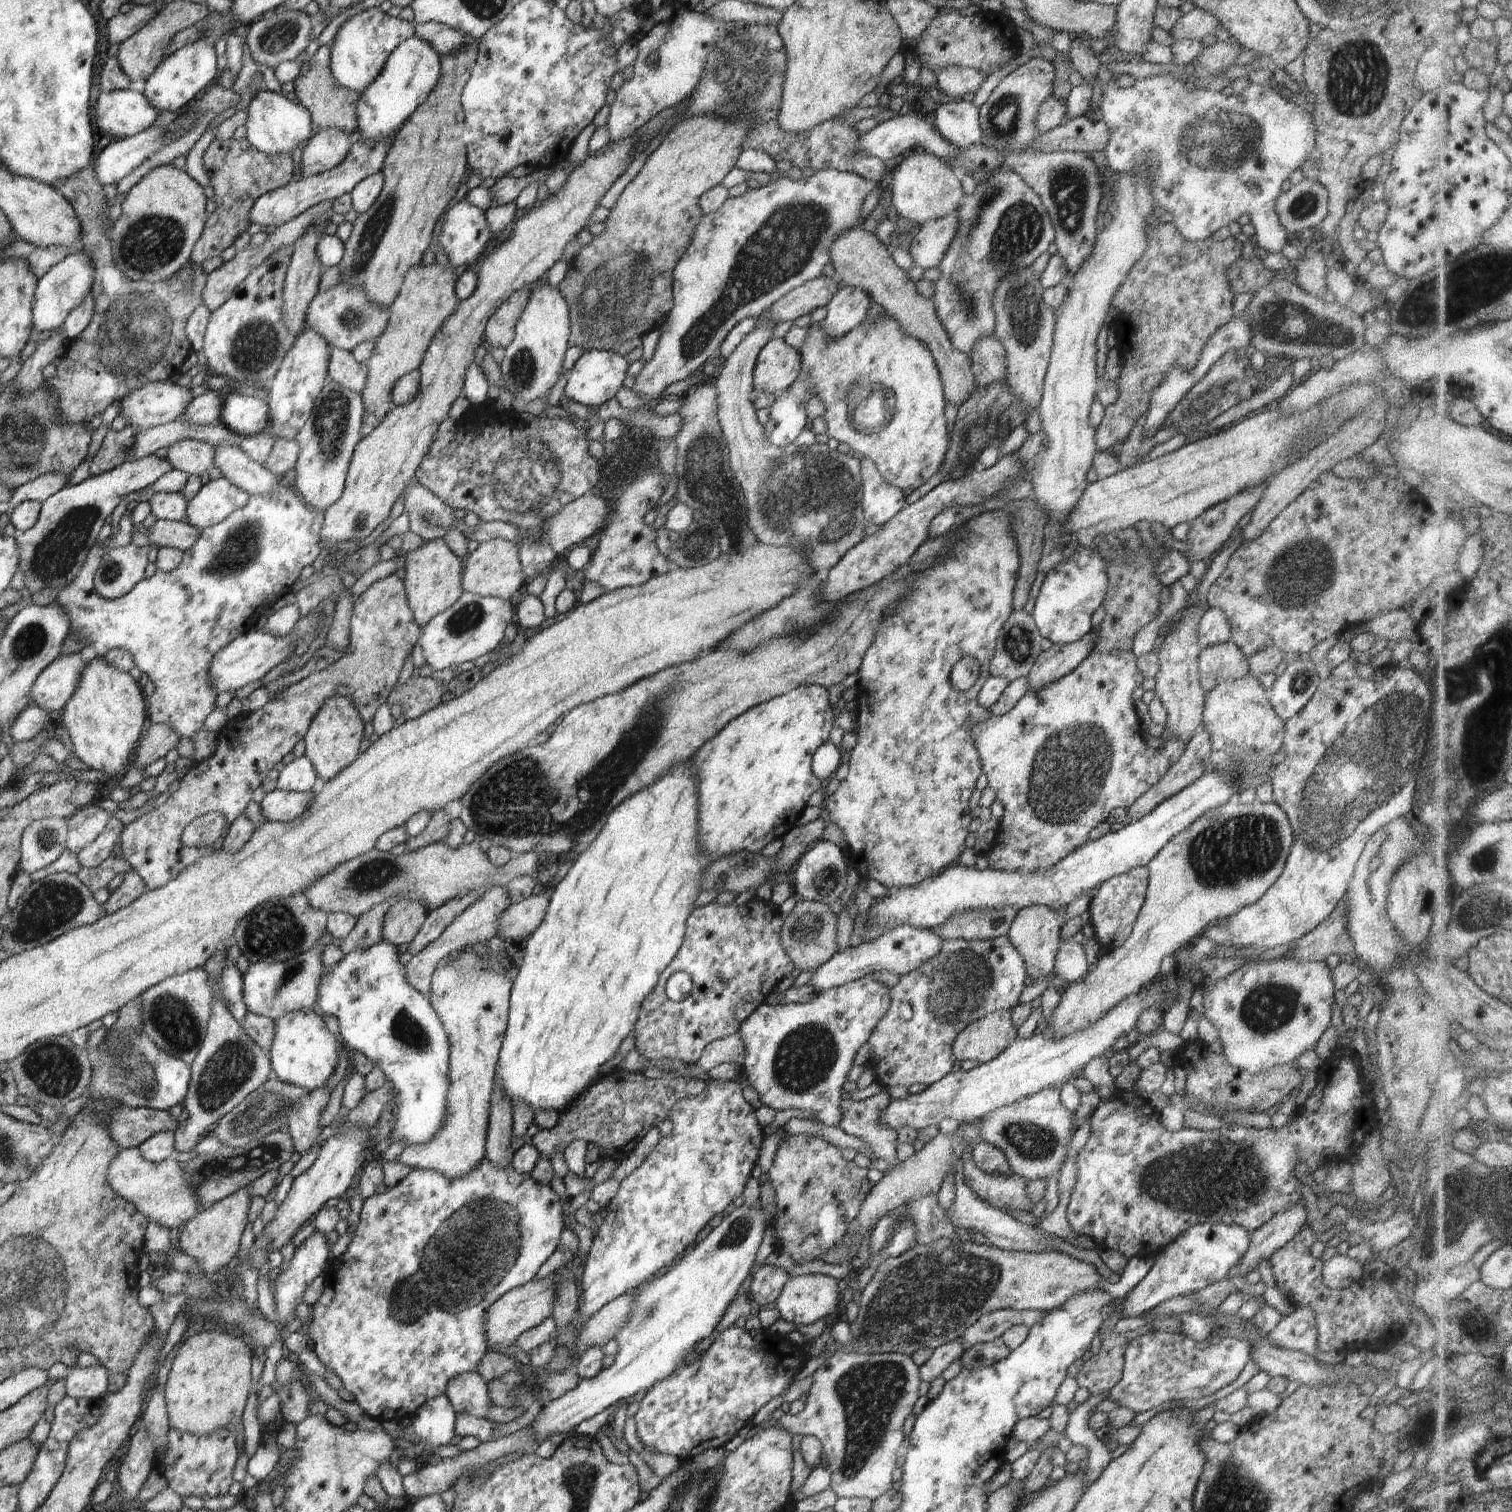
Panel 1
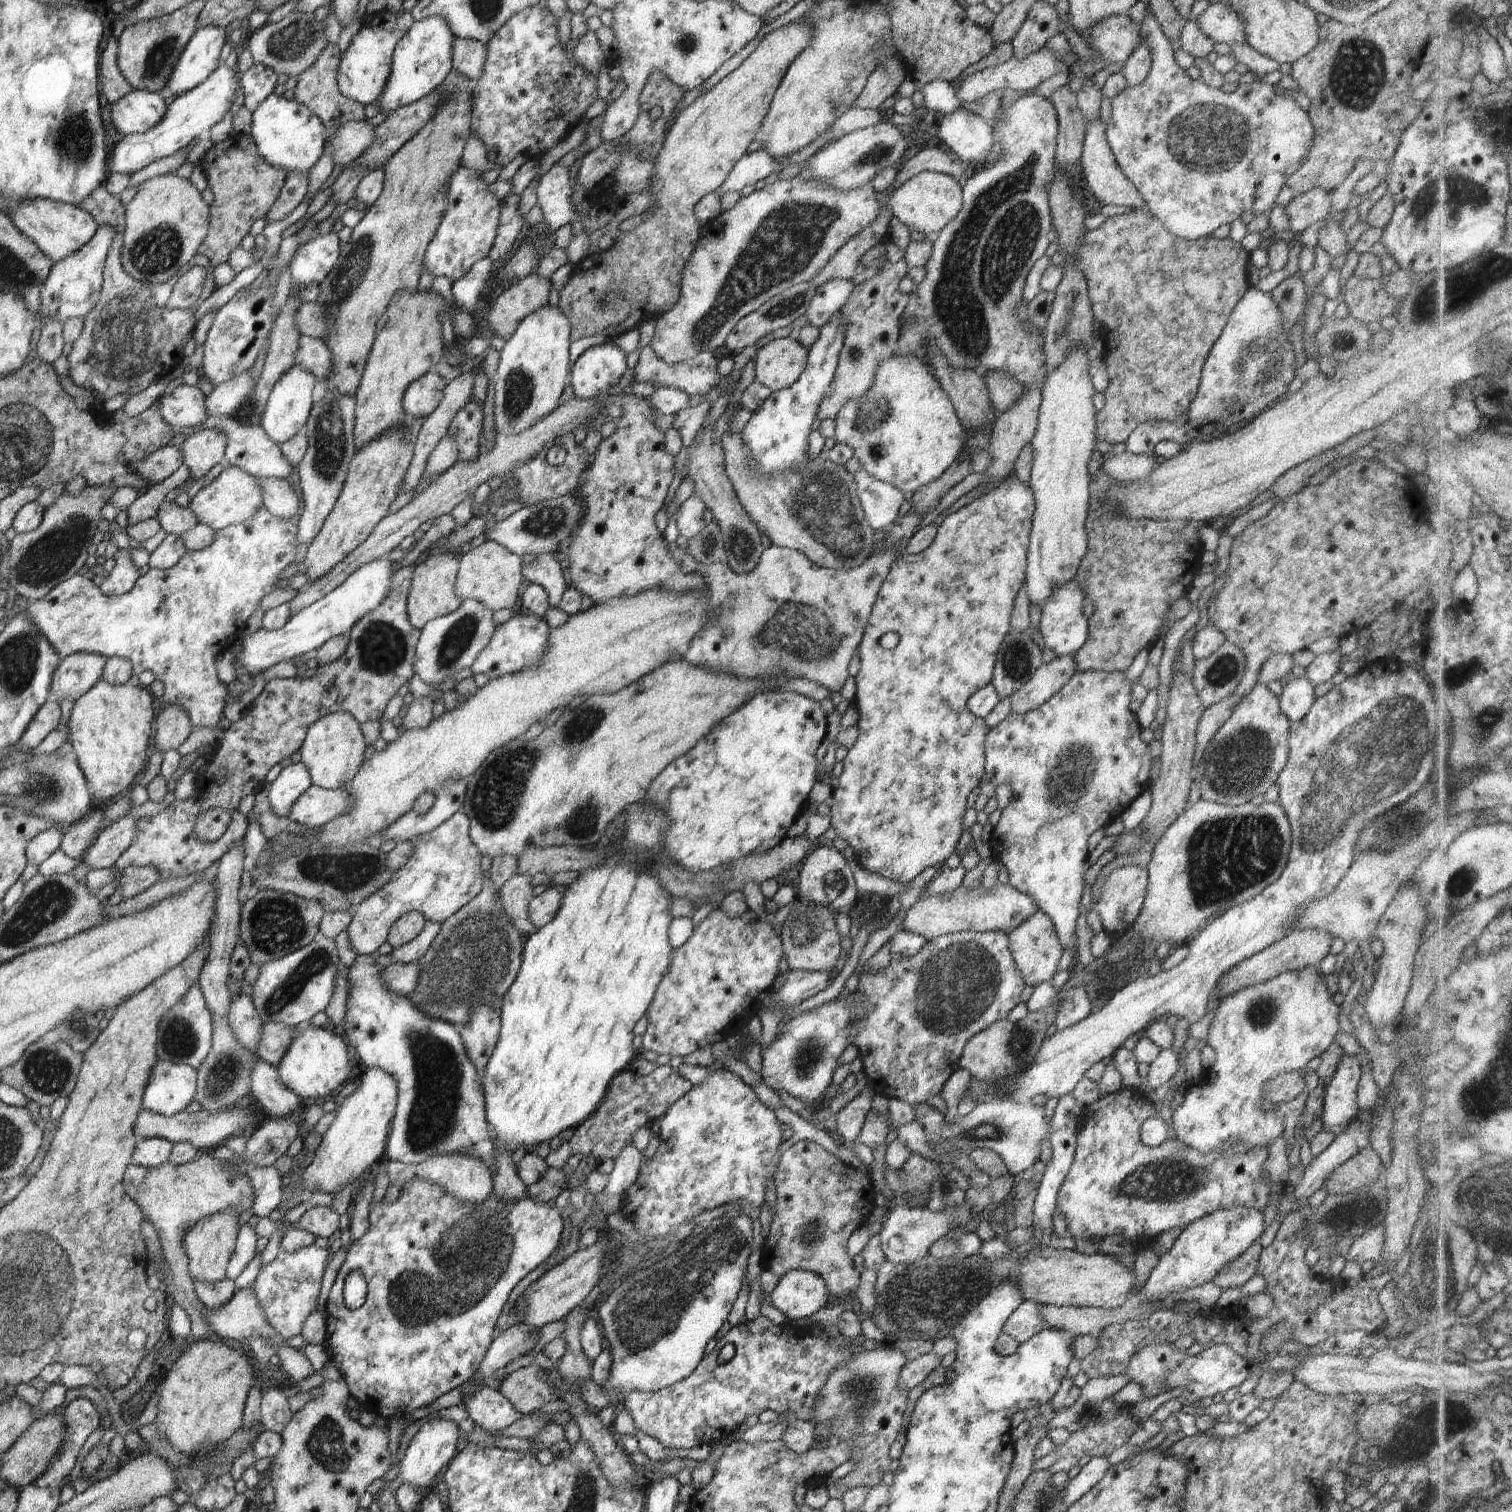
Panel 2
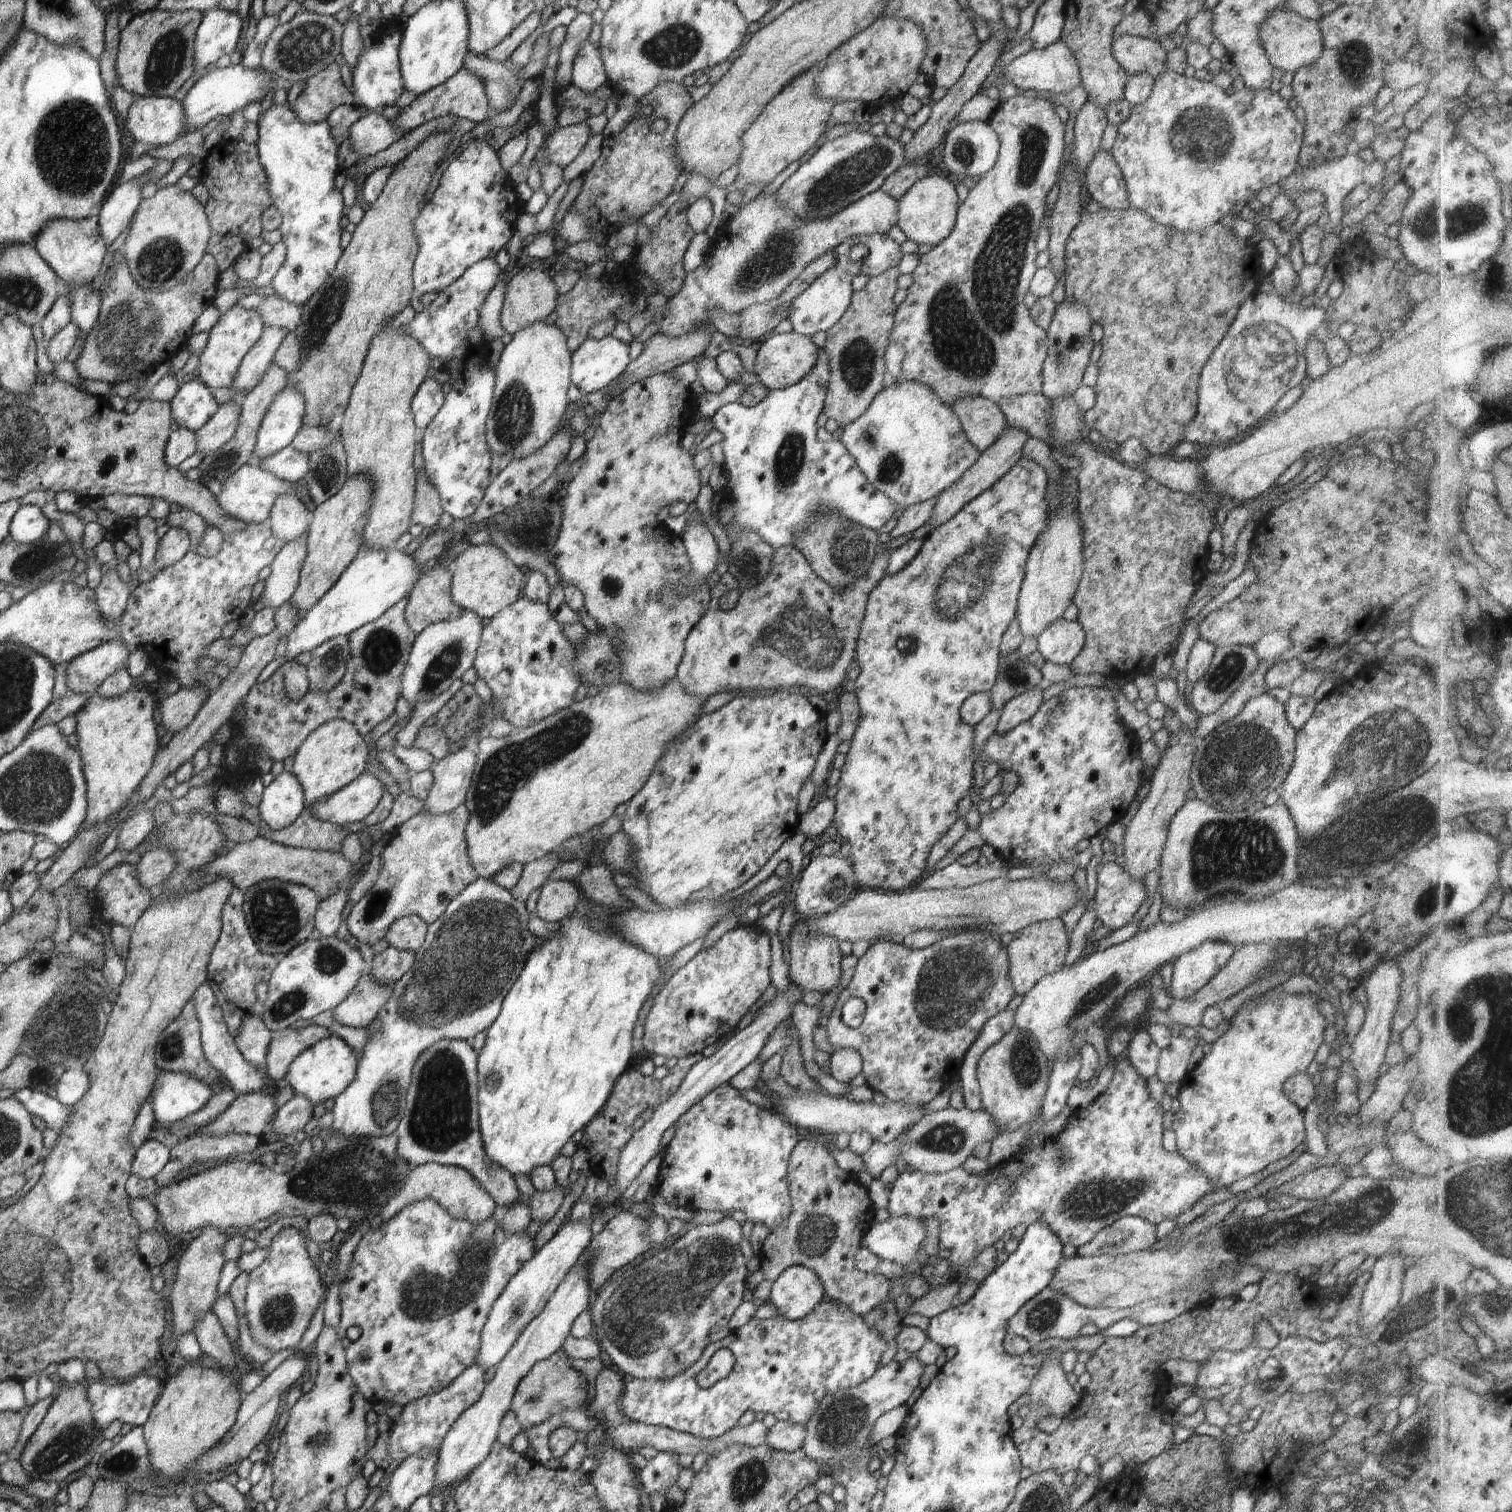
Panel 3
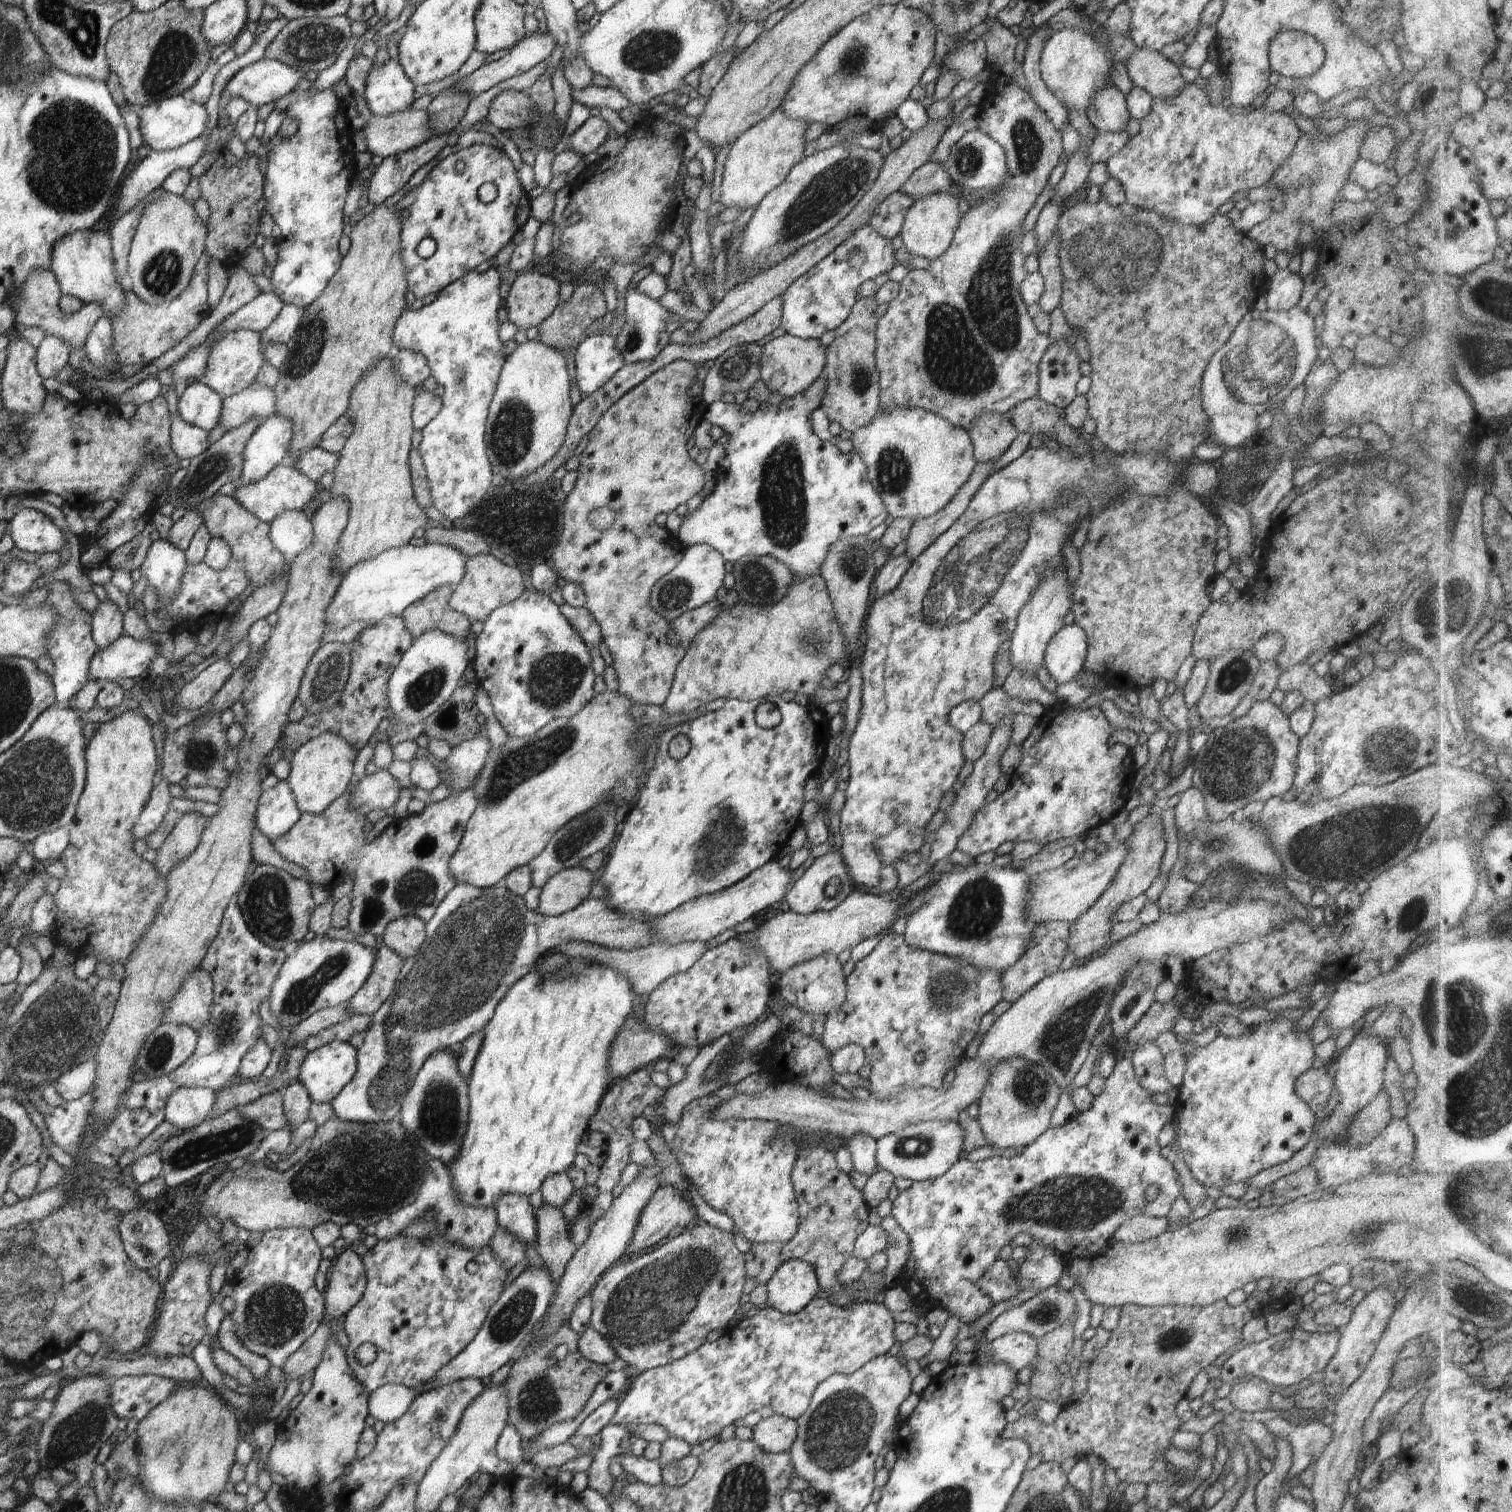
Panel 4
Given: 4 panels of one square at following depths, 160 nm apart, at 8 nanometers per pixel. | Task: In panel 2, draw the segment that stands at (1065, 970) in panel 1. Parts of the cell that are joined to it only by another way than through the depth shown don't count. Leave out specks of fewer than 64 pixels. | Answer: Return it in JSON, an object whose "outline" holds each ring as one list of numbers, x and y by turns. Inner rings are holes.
{"outline":[[1076,671,1070,680,1057,692,1054,693,1040,708,1031,710,1026,714,1010,713,998,726,992,727,987,732,986,742,986,764,984,780,993,785,1008,784,1012,790,1012,796,1008,805,1001,810,998,824,993,828,988,840,994,858,1004,864,1010,879,1009,884,1021,893,1035,900,1038,908,1045,912,1054,923,1056,934,1064,950,1072,948,1077,953,1076,919,1079,916,1080,897,1082,896,1086,860,1089,855,1088,838,1098,828,1106,827,1126,810,1142,792,1149,788,1149,771,1151,770,1150,749,1140,737,1141,726,1137,721,1136,714,1130,711,1130,692,1132,686,1138,680,1131,681,1126,671],[1082,985,1073,986,1065,996,1054,1022,1058,1031,1081,1021,1092,1012,1092,995]]}

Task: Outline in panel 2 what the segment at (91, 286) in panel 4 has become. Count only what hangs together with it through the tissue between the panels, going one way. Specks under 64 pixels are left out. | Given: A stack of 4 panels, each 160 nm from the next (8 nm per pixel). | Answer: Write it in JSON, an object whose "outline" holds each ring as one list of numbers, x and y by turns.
{"outline":[[22,199,11,206,7,215,14,226,32,240,54,263,74,254,81,246,89,242,100,227,88,211,54,199]]}

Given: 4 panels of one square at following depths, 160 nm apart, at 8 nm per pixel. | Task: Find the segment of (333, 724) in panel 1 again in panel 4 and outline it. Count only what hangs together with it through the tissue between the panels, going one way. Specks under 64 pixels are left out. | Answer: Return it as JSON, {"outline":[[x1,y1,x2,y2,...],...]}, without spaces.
{"outline":[[332,731,323,732,298,747,291,760,291,773,286,782,291,786,302,813,319,815,332,801,345,793,353,777,353,766,357,754,358,751,343,736]]}

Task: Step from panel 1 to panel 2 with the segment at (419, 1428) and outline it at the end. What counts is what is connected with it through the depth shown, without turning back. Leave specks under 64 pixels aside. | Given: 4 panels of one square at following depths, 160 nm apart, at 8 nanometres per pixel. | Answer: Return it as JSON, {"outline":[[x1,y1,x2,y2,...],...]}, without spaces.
{"outline":[[430,1419,422,1426,410,1441,406,1449,404,1458,401,1460,400,1472,398,1476,404,1483,412,1485,414,1488,431,1486,434,1476,448,1464,457,1453,457,1443,459,1442,460,1425,452,1420]]}

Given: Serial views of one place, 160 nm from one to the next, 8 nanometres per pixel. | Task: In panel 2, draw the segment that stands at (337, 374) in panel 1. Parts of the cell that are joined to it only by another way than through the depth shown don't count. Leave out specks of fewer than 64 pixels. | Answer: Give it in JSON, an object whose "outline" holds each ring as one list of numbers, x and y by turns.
{"outline":[[308,335,299,338,299,347,295,362,306,370,312,371,317,380,326,381,334,368,333,354,323,340]]}

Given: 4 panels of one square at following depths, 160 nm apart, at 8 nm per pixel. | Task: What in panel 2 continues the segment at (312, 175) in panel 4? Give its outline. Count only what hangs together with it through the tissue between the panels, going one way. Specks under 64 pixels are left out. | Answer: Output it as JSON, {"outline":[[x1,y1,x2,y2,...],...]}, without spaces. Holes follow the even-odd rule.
{"outline":[[276,93,269,94,252,112,251,137,260,156,268,164,291,172,304,172,309,176,310,169,322,156,327,140,328,129,322,121,303,104,287,100],[310,219,307,220,299,236,297,251,291,260,291,282,298,288,320,284,340,256,338,235,329,231,328,234,316,236,313,232,316,227,318,232,322,232,318,225,312,226]]}

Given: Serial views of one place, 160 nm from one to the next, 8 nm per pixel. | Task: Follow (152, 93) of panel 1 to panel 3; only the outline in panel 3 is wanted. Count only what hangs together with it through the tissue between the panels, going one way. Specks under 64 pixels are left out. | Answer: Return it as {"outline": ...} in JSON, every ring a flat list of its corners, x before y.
{"outline":[[219,8,204,14,195,34,193,72,215,64,224,54,231,54,242,45,242,22,237,12]]}

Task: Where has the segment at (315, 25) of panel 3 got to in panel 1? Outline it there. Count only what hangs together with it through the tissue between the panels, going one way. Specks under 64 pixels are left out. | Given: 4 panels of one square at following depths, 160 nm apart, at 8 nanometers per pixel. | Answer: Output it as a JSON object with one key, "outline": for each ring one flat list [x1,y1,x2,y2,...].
{"outline":[[304,11,271,12,255,20,246,36,252,60,263,69,266,67,276,69,285,61,296,61,296,58,306,50,312,40,310,33,315,21]]}

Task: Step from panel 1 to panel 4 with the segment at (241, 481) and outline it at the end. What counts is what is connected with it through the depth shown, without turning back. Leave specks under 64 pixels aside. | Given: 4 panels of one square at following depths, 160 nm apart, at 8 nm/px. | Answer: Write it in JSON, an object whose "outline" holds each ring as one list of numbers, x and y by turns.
{"outline":[[287,510,269,524,272,544,292,562,313,539,313,524,303,511]]}

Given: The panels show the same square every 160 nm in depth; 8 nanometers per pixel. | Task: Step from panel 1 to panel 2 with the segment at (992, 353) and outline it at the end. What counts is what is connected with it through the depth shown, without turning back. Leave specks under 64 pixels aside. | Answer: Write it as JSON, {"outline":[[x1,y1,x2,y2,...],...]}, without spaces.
{"outline":[[988,371,982,374,985,380,988,396,996,412,1004,412,1016,402,1023,393,1023,386,1014,375,1006,371]]}

